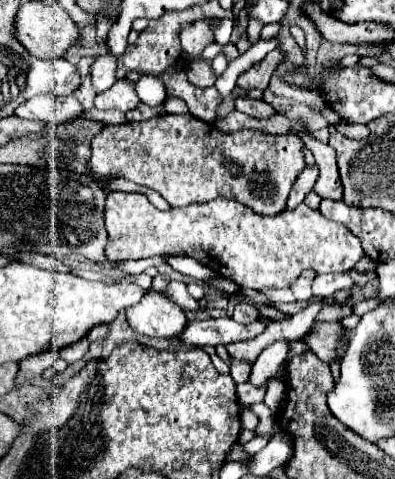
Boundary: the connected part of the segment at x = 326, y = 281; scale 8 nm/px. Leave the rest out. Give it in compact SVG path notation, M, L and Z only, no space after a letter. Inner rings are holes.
M349 272L343 274L319 274L313 282L313 294L317 298L331 298L333 292L337 290L347 290L351 288L355 282L349 276Z

